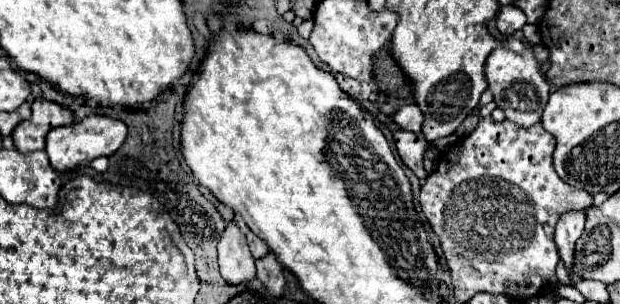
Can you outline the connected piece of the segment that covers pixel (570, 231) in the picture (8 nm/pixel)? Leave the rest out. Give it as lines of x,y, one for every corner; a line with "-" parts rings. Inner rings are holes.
568,211
560,217
560,221
556,223
556,231
554,231
554,243
556,243
556,249
558,249
560,261
564,263
572,283
582,281
582,277
574,271
574,245
576,245
576,239
584,231
584,223
586,223
584,213

